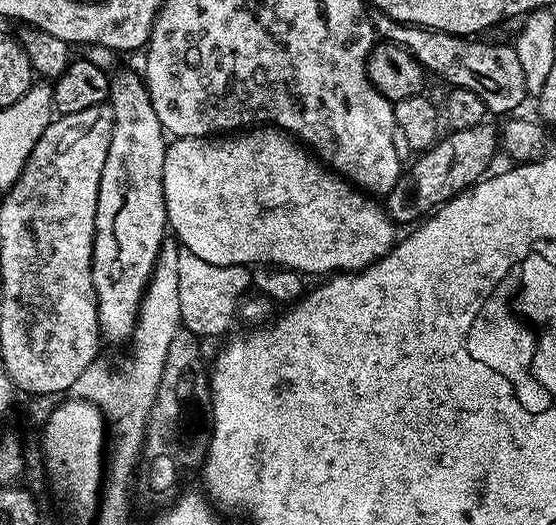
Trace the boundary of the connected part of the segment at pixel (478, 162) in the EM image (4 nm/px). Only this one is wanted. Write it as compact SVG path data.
M486 122L467 130L450 131L448 135L442 135L429 151L420 153L408 165L407 171L397 177L397 185L384 197L383 207L394 225L412 225L428 217L452 196L470 188L490 171L489 163L499 152L499 128L496 123Z

